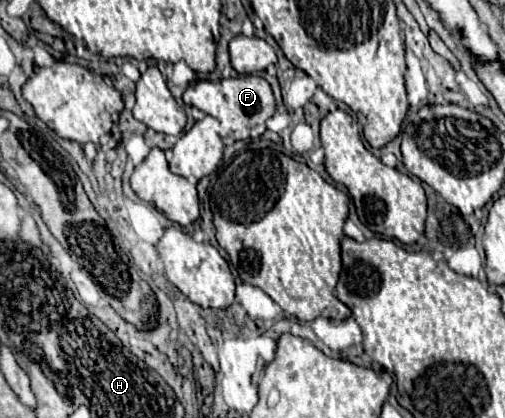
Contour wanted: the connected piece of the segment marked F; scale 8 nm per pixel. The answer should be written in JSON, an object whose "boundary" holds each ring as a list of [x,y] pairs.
{"boundary":[[[241,75],[235,79],[221,81],[193,81],[183,93],[185,105],[197,107],[207,115],[221,121],[221,137],[231,137],[235,141],[259,137],[265,131],[265,121],[275,113],[275,97],[271,85],[257,75]]]}

